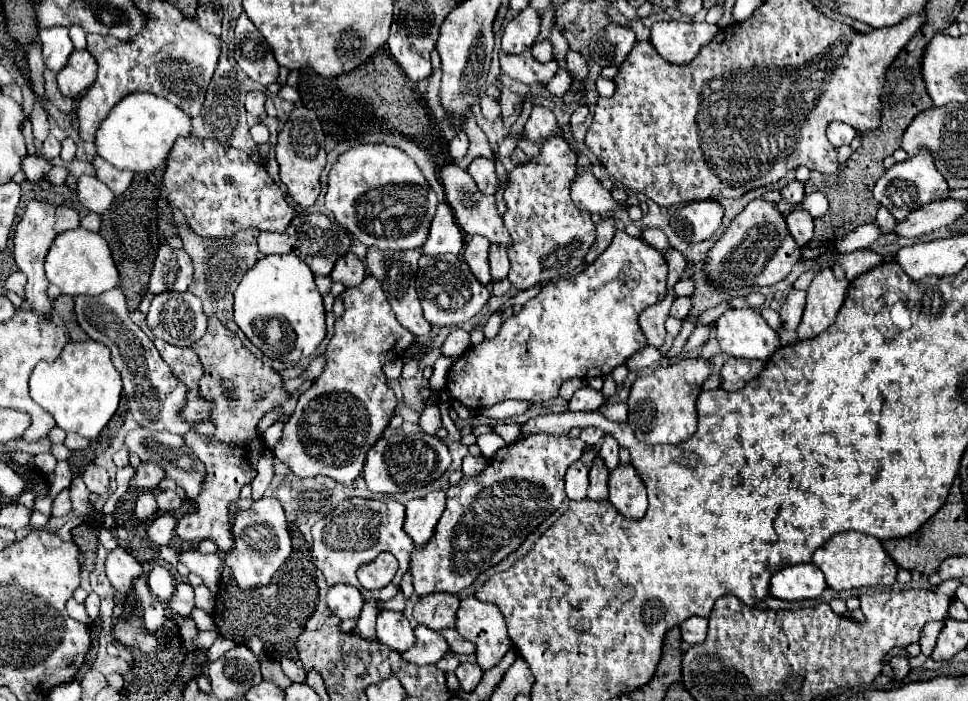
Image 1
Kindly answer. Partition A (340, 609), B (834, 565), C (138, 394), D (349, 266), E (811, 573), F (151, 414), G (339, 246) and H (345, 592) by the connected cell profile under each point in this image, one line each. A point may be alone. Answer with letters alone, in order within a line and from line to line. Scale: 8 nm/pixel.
A H
B
C F
D
E
G

